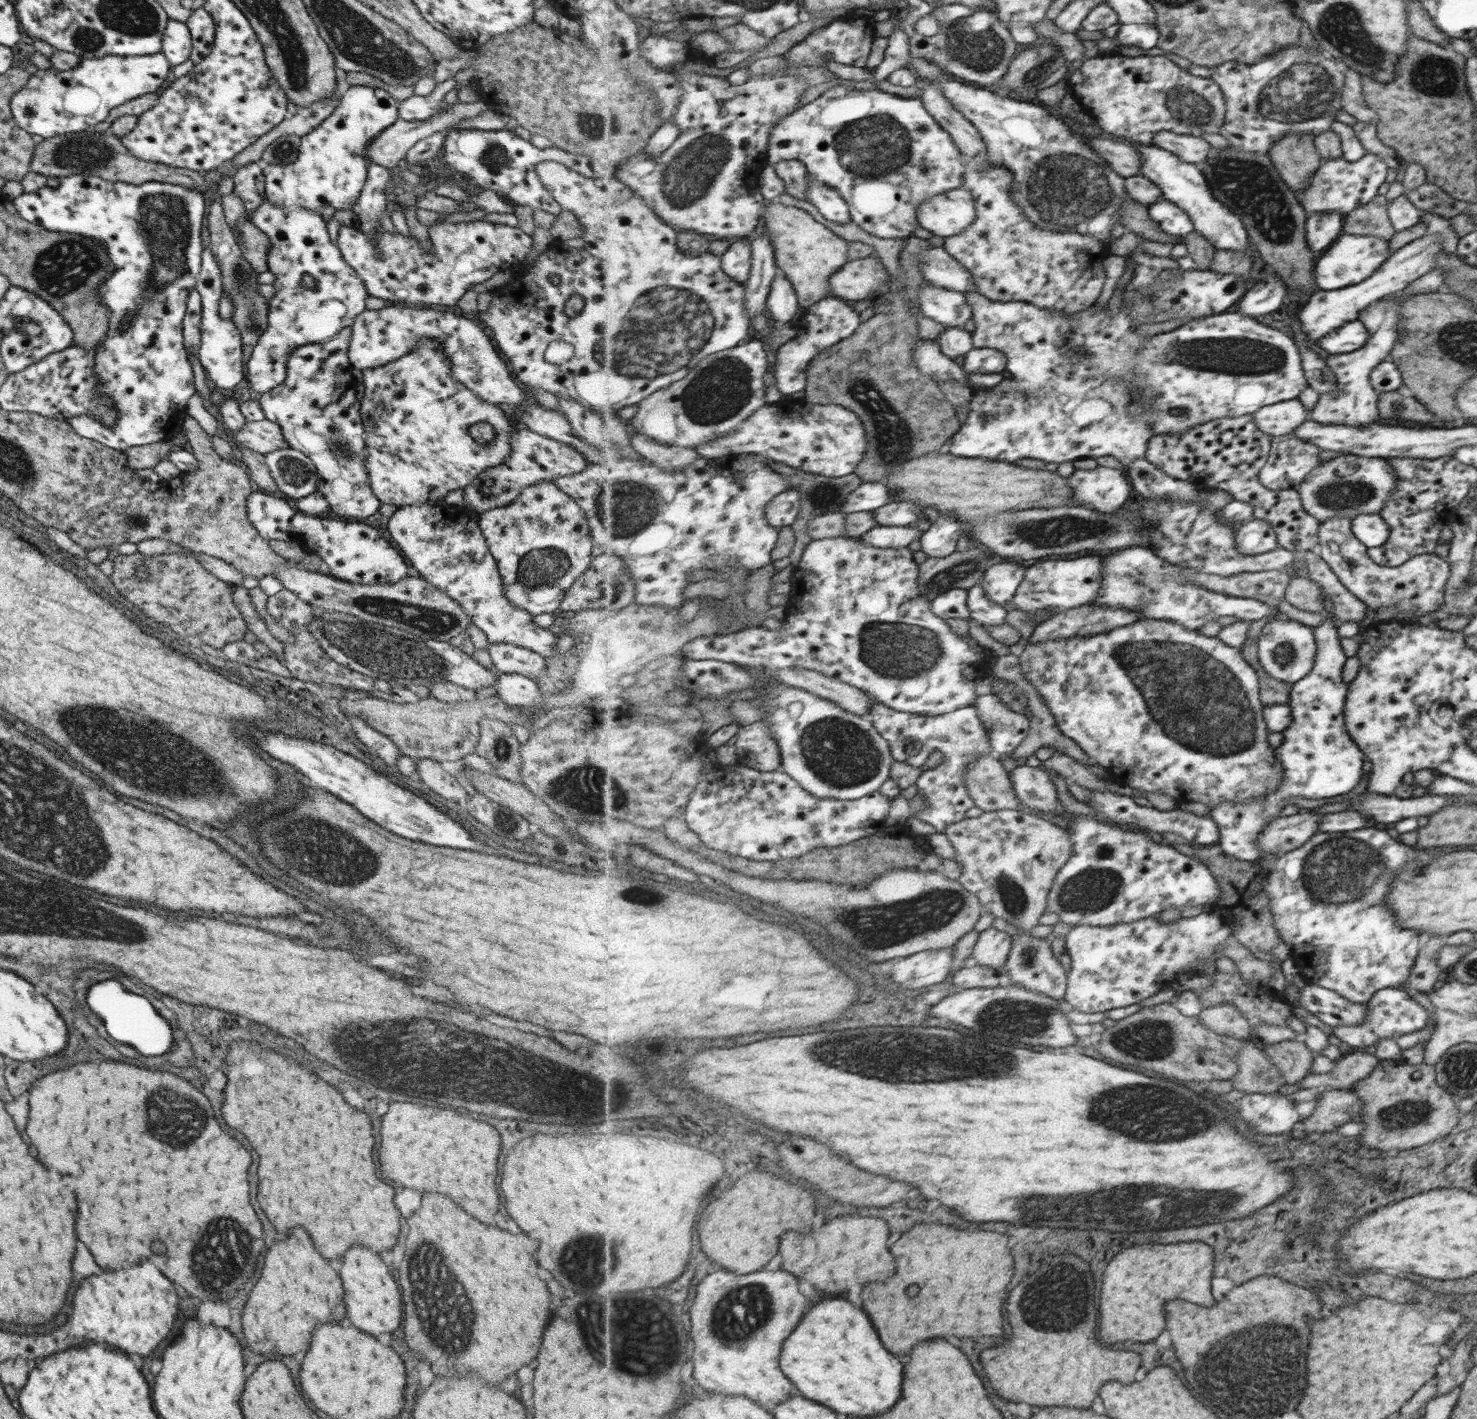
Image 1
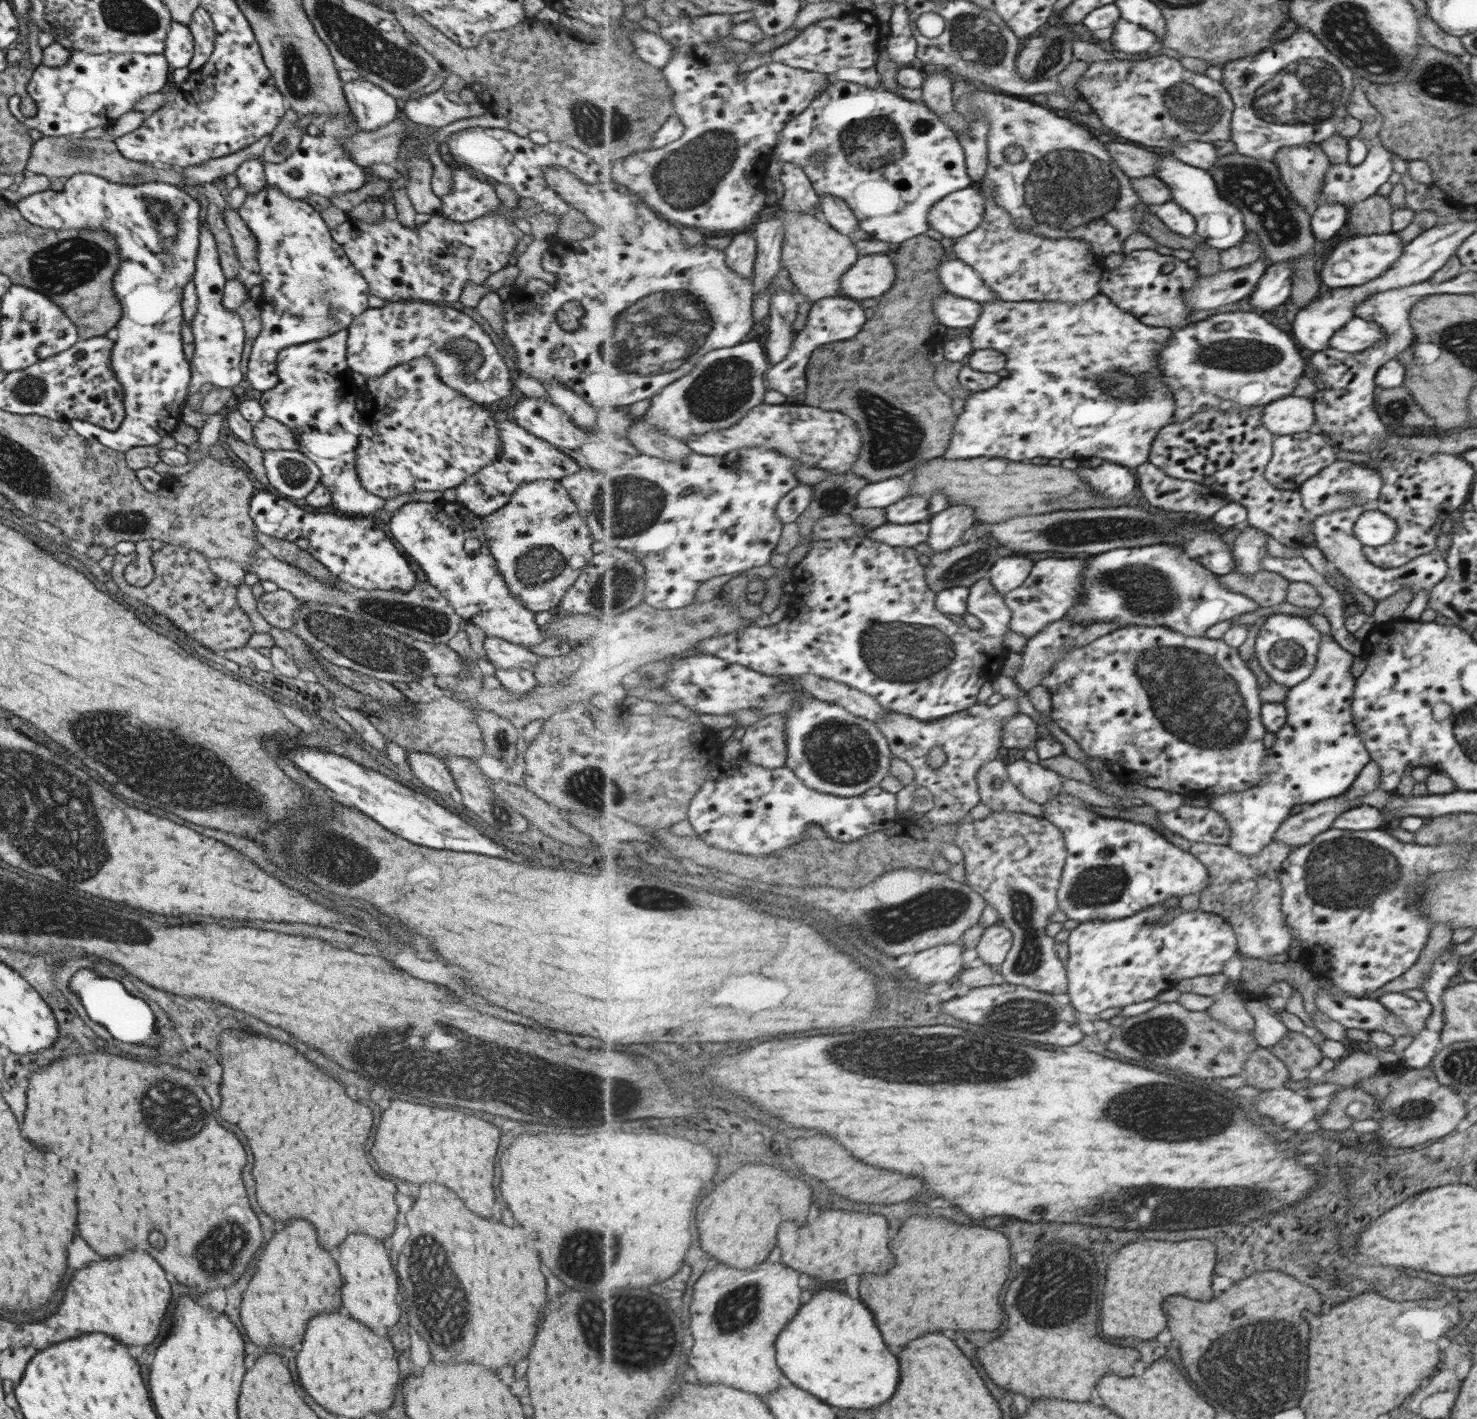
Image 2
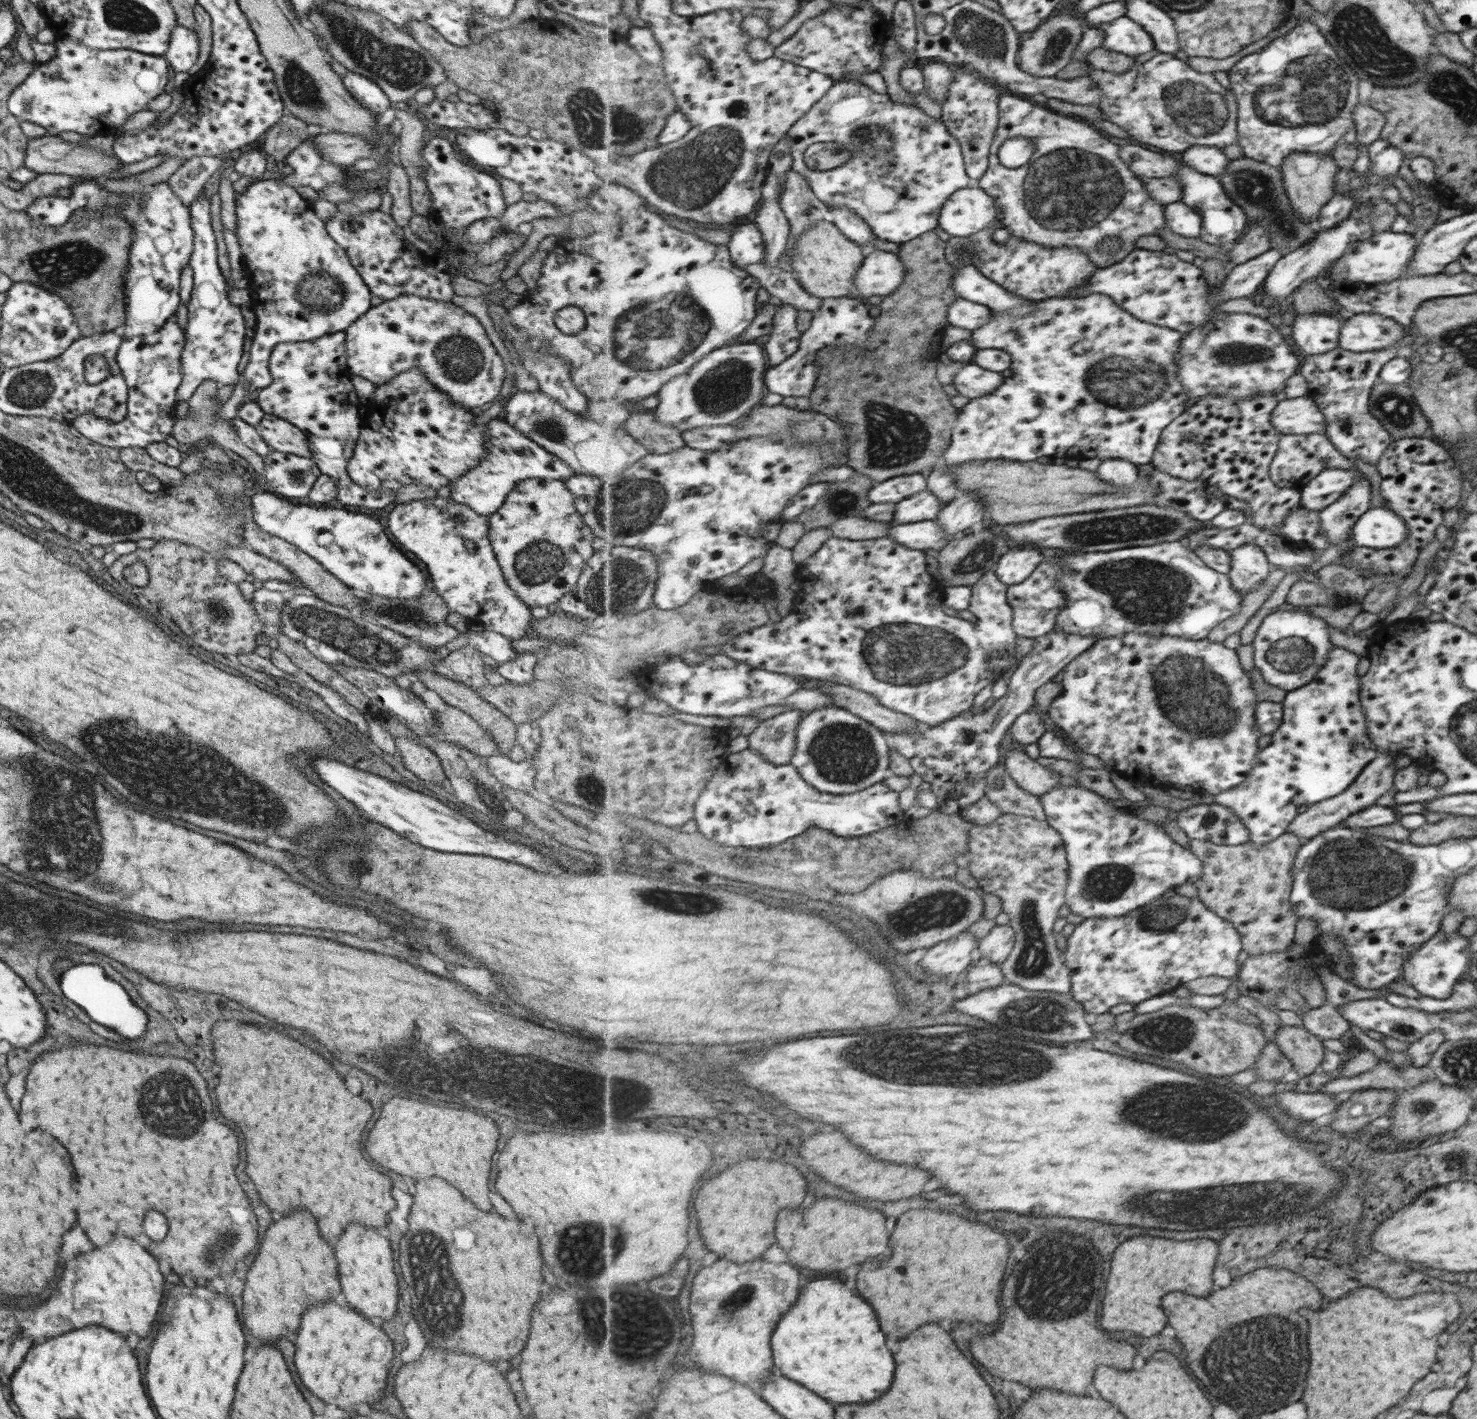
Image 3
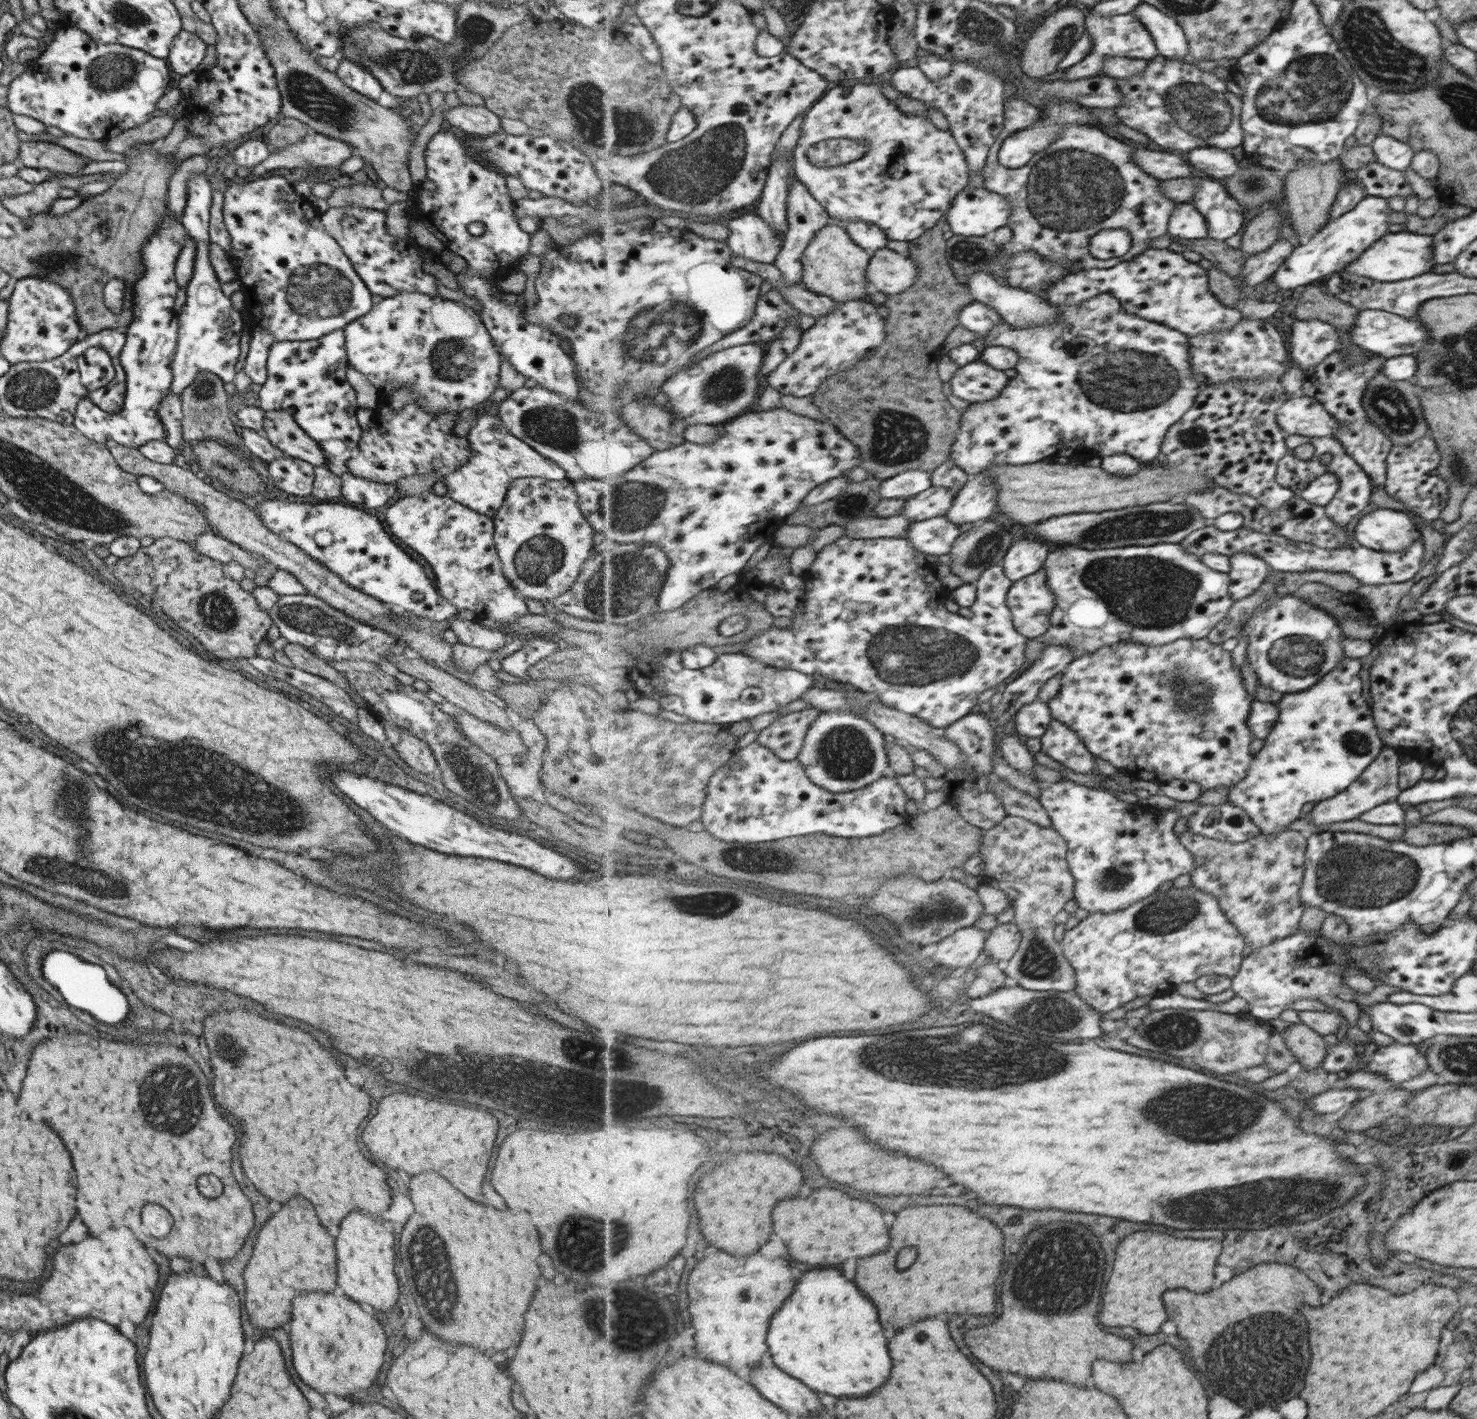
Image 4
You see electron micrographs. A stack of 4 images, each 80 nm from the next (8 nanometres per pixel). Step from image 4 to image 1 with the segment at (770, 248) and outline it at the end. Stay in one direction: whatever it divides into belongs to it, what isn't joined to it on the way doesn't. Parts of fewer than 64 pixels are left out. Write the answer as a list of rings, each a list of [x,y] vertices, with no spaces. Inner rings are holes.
[[[739,239],[722,255],[722,269],[735,281],[745,284],[750,279],[753,254],[752,241]]]

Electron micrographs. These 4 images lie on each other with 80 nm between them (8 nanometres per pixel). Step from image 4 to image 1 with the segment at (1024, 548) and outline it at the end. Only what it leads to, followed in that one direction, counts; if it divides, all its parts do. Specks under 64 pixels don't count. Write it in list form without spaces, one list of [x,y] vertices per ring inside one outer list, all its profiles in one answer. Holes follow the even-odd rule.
[[[1006,560],[989,568],[980,585],[993,603],[1011,609],[1027,569],[1025,563]]]

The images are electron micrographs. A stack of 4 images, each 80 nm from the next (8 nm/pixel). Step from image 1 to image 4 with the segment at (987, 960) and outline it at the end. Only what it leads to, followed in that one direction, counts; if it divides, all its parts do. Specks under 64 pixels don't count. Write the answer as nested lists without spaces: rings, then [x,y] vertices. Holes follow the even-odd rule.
[[[1015,922],[995,926],[984,944],[992,961],[1011,960],[1020,947],[1022,932]]]

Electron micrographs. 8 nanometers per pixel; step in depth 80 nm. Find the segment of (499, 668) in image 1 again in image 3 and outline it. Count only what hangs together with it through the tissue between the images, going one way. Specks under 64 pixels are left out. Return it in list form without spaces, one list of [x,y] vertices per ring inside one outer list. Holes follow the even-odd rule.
[[[467,626],[467,630],[463,634],[466,636],[469,646],[475,648],[481,654],[489,656],[489,658],[492,658],[498,664],[513,660],[514,656],[518,655],[513,647],[511,647],[511,644],[508,643],[509,639],[506,636],[486,628],[473,633],[468,630]]]

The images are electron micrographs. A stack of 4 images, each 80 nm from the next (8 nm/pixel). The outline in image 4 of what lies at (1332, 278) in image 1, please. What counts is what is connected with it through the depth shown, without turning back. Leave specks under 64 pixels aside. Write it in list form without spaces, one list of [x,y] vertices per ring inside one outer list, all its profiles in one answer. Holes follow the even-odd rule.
[[[1406,230],[1383,234],[1379,240],[1375,240],[1371,246],[1365,248],[1357,256],[1357,260],[1351,262],[1351,266],[1344,268],[1359,277],[1369,278],[1378,282],[1396,282],[1399,280],[1415,278],[1423,273],[1431,273],[1433,261],[1431,261],[1431,236],[1413,234]]]

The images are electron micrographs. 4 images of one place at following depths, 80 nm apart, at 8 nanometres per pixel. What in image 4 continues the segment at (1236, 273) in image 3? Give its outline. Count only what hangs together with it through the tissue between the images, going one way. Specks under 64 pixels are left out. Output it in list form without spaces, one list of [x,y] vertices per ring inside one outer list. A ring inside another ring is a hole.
[[[1278,238],[1267,251],[1250,257],[1244,263],[1242,276],[1245,287],[1257,287],[1265,282],[1287,260],[1296,246],[1291,245],[1285,238]]]

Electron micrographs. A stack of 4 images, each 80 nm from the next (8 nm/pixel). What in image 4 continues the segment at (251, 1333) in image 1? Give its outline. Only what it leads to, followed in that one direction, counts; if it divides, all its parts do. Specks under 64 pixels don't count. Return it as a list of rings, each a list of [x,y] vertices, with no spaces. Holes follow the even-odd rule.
[[[291,1198],[259,1230],[243,1272],[243,1308],[253,1328],[279,1328],[291,1318],[292,1298],[298,1292],[331,1292],[335,1288],[335,1250],[331,1236],[319,1226],[305,1198]]]

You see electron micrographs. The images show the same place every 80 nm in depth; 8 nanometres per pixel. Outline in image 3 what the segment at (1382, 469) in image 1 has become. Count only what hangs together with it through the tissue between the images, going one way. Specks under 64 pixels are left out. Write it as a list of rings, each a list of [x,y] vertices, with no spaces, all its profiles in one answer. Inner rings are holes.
[[[1326,468],[1310,478],[1299,490],[1300,506],[1320,511],[1336,502],[1360,476],[1359,471],[1342,468]]]

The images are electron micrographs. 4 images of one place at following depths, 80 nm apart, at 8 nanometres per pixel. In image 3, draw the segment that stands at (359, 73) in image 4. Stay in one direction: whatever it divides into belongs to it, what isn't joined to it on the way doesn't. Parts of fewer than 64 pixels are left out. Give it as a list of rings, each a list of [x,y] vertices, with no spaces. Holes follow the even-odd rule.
[[[347,70],[341,82],[358,104],[368,108],[374,116],[380,117],[388,106],[392,107],[390,100],[379,86],[373,84],[368,78]]]

